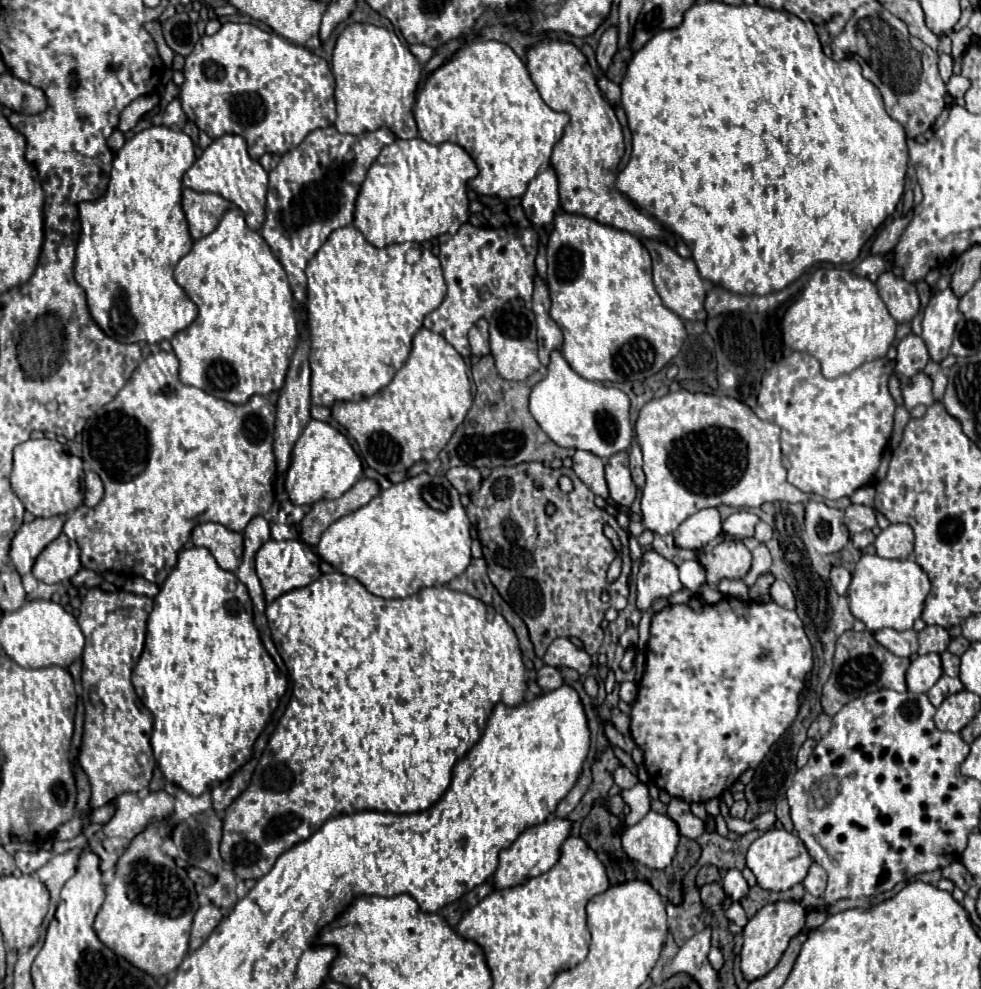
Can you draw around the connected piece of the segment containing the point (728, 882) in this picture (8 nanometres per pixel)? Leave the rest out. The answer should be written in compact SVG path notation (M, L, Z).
M730 869L724 879L722 879L722 887L726 891L726 895L732 899L732 901L740 901L746 893L748 893L748 883L746 879L742 877L742 873L738 869Z

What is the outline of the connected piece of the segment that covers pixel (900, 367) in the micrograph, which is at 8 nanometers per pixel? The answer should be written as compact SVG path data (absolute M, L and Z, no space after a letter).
M910 333L898 343L898 357L896 357L894 371L900 377L912 377L918 371L922 371L928 361L930 361L930 355L928 355L926 343L922 341L922 337Z

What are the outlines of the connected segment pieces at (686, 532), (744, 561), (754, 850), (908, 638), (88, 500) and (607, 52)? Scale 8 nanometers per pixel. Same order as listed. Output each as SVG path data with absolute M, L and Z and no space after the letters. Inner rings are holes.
M714 507L700 509L688 517L674 533L674 541L682 549L700 549L708 541L716 539L722 533L720 513Z
M726 539L712 551L702 553L698 561L706 569L708 585L716 587L722 579L744 579L752 565L752 553L742 541Z
M768 829L764 835L760 835L746 853L746 865L756 875L758 885L768 891L786 891L796 883L802 883L808 867L812 865L812 857L804 849L804 843L786 829Z
M880 629L874 633L874 639L898 657L912 657L918 651L916 631L894 631L894 629Z
M86 471L86 493L84 493L84 505L86 507L96 507L102 497L104 497L104 485L102 479L98 477L98 473L94 471Z
M612 27L612 29L606 29L602 39L600 39L600 45L596 49L596 61L600 65L602 71L606 71L610 65L612 65L612 59L618 51L618 31Z

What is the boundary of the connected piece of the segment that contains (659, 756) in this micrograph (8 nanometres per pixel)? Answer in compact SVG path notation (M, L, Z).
M724 597L716 605L706 605L702 613L692 611L688 605L672 605L670 609L662 609L660 613L652 615L652 625L650 625L650 641L648 641L648 653L646 653L646 673L640 681L638 697L632 707L632 725L630 725L630 735L636 741L636 745L644 751L644 765L648 769L648 775L654 785L660 789L668 791L672 797L684 799L688 803L706 803L714 797L722 797L726 789L732 787L732 783L748 769L756 767L774 741L790 727L794 721L798 707L800 707L800 691L804 687L804 675L812 669L812 653L810 653L810 641L806 639L804 625L800 617L774 601L770 603L754 603L754 601L738 601L734 597Z

